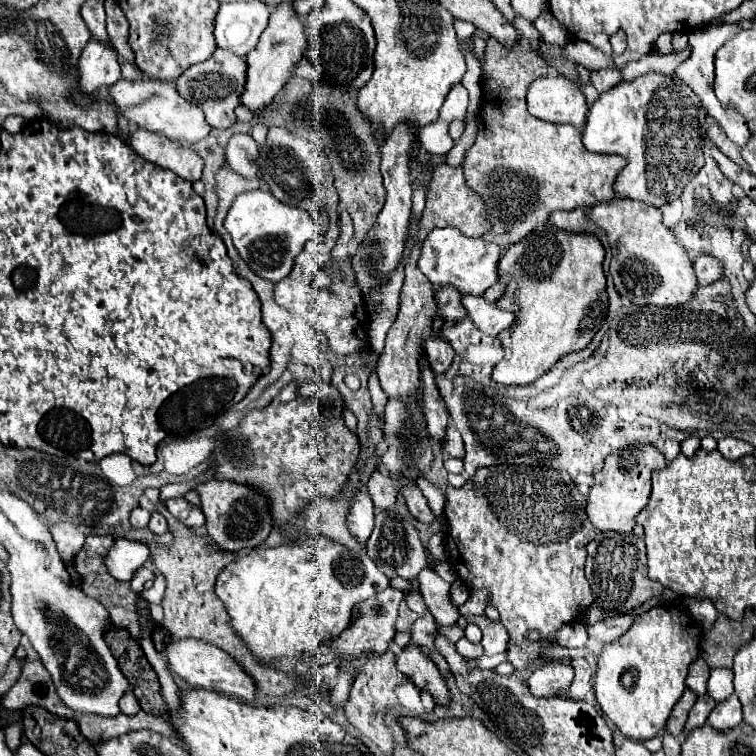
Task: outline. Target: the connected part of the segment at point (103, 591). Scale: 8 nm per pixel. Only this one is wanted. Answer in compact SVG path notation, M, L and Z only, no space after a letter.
M89 534L85 538L83 548L75 554L73 562L75 562L75 570L81 574L81 590L87 592L89 596L95 596L103 606L107 606L111 620L115 626L119 626L119 630L127 630L131 636L135 636L135 640L141 640L141 614L139 614L139 596L131 590L130 582L119 582L119 580L111 580L111 576L107 576L107 570L103 568L103 552L107 552L107 548L111 548L111 540L113 536L99 536L99 534Z

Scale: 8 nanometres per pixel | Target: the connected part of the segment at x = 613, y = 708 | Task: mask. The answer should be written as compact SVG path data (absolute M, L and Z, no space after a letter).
M653 606L649 612L635 616L631 628L619 640L603 644L595 674L595 694L601 710L623 736L647 740L665 728L669 712L685 690L689 664L699 656L701 628L691 620L679 608Z

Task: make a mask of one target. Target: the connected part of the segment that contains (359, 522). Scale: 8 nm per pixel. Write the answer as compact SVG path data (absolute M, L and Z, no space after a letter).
M357 494L357 500L347 514L347 530L361 546L367 544L373 530L373 504L369 496Z

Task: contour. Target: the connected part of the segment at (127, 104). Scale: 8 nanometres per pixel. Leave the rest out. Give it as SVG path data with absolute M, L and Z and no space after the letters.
M117 80L113 86L109 86L109 94L119 106L121 114L131 122L137 124L139 128L145 128L155 134L163 134L169 140L181 142L181 144L195 144L207 132L211 126L205 120L205 114L199 106L183 100L183 96L177 92L177 86L173 82L161 82L161 80Z

